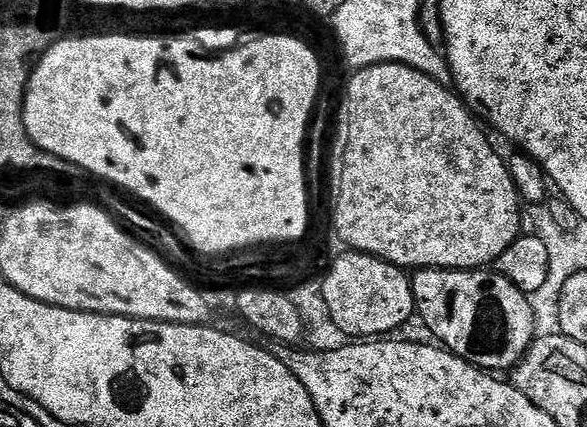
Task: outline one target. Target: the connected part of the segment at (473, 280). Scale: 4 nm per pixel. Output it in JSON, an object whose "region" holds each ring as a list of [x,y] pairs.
{"region":[[[494,269],[416,270],[410,280],[418,317],[446,349],[481,370],[514,371],[537,337],[530,297]]]}

